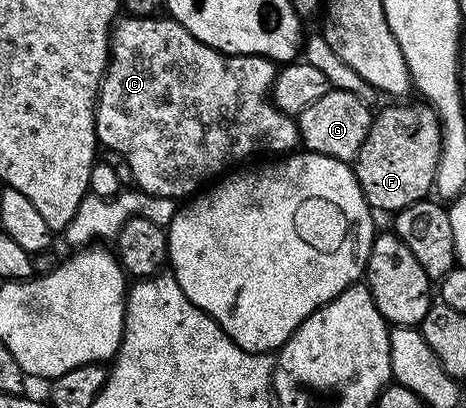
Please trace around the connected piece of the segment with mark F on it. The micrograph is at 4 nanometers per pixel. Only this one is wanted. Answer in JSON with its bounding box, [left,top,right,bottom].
[354,101,442,213]

